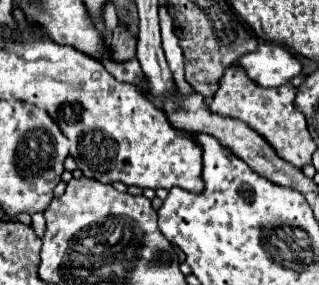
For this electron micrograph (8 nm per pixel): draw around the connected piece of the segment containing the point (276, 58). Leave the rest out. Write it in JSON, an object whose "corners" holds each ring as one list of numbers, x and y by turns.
{"corners":[[260,42,256,52,244,54,238,60,238,66,246,70,248,78,266,88,282,86,302,72,298,58,294,58,286,48,270,42]]}

